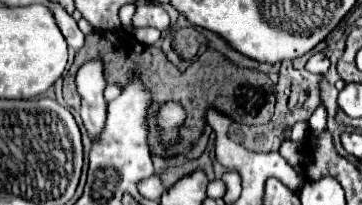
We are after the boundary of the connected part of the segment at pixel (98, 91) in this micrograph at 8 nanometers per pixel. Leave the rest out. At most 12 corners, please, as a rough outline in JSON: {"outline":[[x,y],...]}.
{"outline":[[102,60],[76,74],[80,116],[94,140],[106,120]]}

